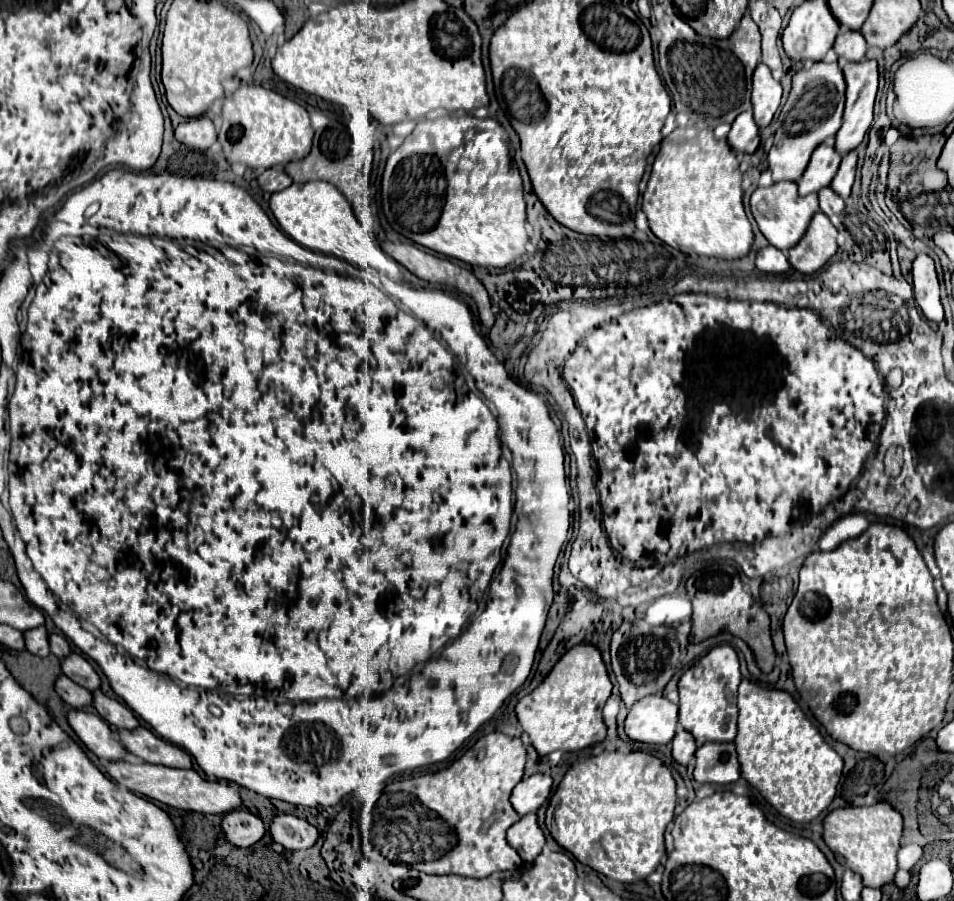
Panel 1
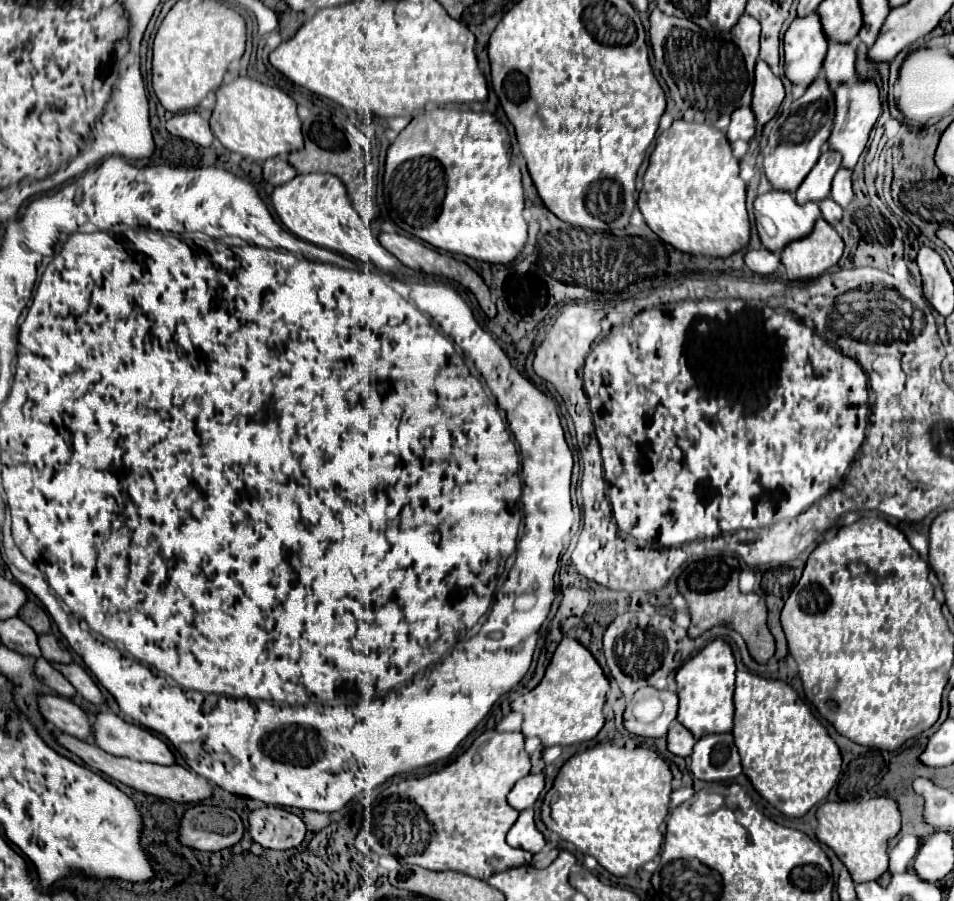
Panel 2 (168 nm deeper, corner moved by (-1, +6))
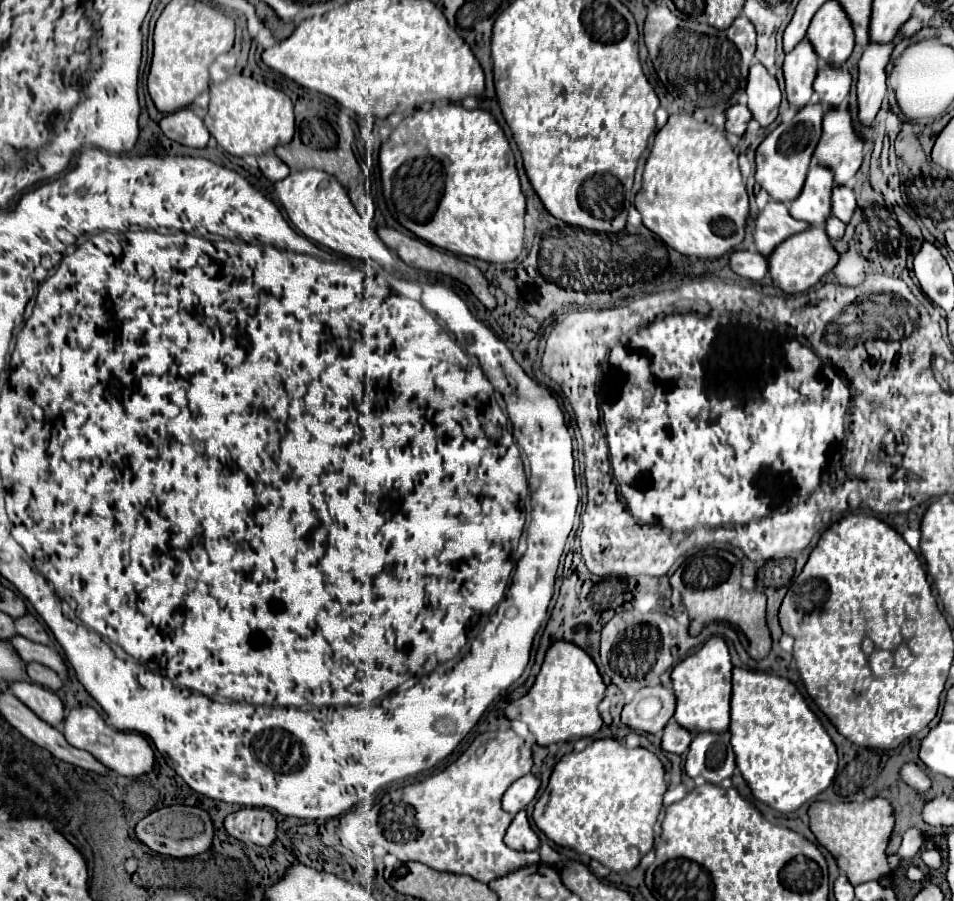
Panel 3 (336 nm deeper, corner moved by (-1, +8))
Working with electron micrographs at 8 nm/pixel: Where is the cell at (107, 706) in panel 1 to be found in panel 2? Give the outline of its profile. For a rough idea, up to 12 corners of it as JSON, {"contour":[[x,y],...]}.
{"contour":[[50,662],[86,700],[104,704],[100,688],[76,662]]}

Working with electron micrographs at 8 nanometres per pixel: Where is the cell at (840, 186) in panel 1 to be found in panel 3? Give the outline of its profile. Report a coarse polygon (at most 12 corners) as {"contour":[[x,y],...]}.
{"contour":[[834,186],[832,214],[848,224],[856,208],[848,186]]}

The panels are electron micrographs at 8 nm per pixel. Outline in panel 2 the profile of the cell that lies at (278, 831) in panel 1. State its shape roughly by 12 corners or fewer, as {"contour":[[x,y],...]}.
{"contour":[[284,808],[250,812],[248,834],[264,848],[292,850],[306,826]]}

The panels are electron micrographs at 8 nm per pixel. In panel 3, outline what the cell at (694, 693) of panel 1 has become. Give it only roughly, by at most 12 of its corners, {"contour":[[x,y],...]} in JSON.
{"contour":[[712,636],[672,670],[676,722],[730,726],[732,662]]}

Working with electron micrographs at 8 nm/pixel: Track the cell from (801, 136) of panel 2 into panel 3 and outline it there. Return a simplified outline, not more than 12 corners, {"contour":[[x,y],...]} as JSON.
{"contour":[[806,104],[756,150],[756,182],[776,202],[804,186],[824,108]]}

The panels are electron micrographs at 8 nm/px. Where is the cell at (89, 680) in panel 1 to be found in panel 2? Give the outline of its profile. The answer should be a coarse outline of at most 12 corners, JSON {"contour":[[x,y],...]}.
{"contour":[[52,632],[38,634],[46,660],[72,662],[68,648]]}

